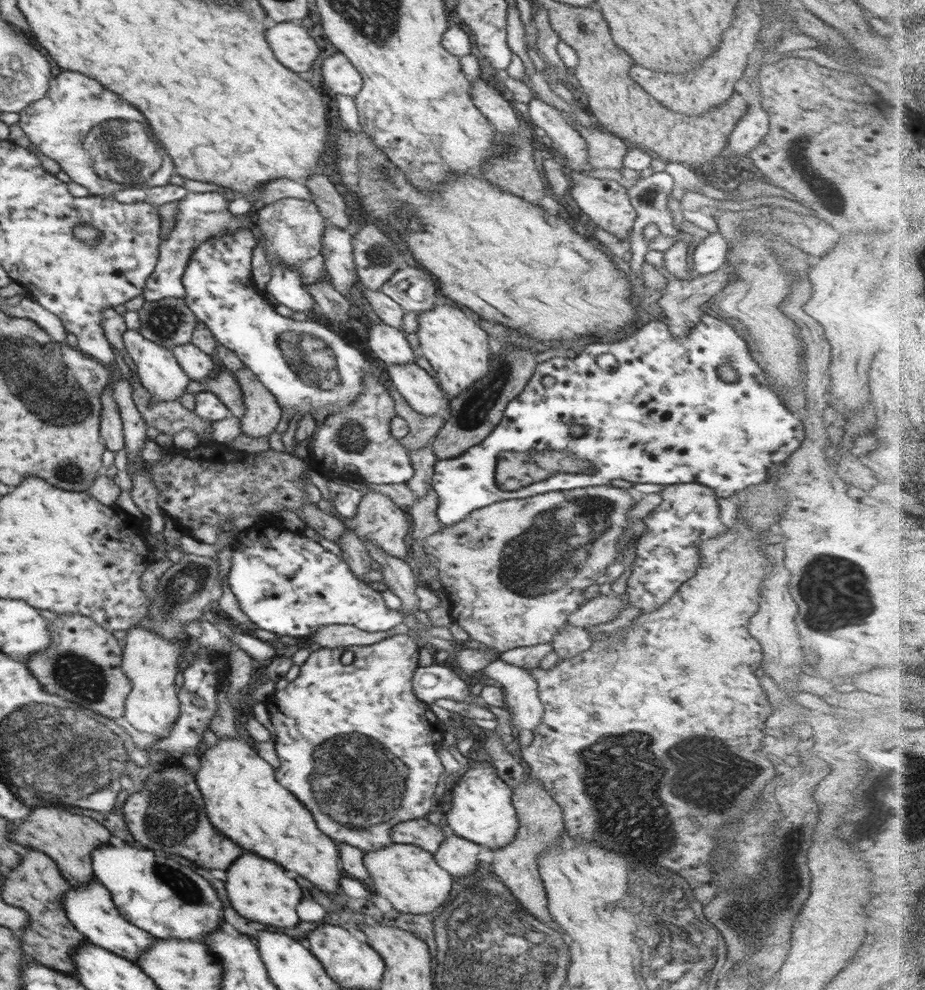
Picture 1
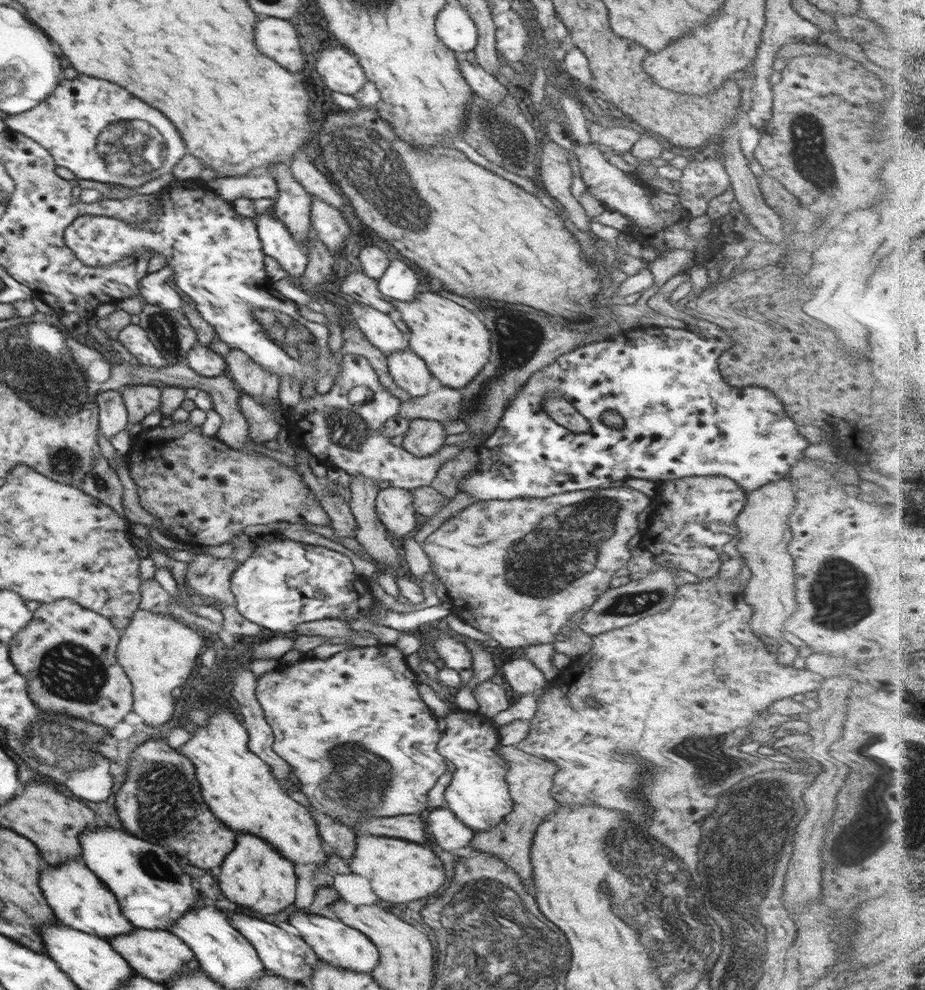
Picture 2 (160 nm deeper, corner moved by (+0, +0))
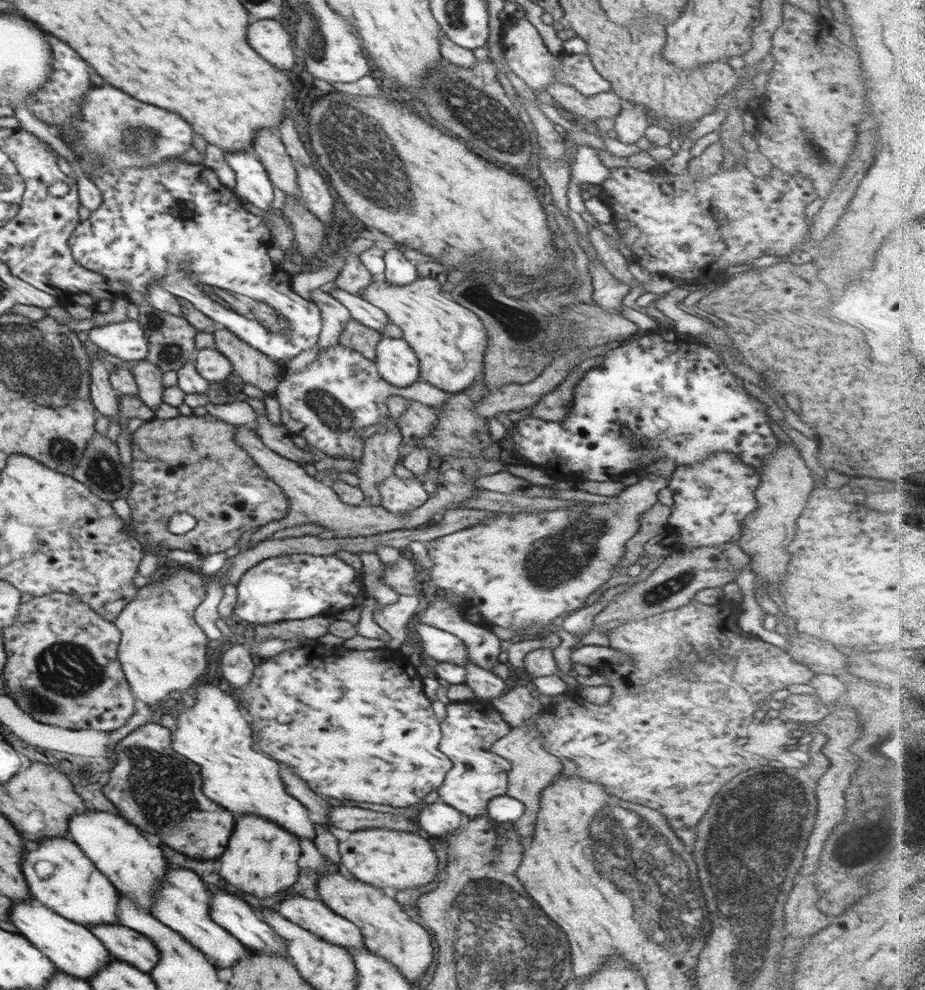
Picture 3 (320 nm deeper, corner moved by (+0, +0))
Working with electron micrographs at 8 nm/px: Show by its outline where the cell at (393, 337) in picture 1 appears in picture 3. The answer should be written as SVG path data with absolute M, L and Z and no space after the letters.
M340 288L330 290L330 296L339 300L350 311L351 318L364 326L378 330L382 334L384 326L390 323L388 315L377 306L370 304L361 296L345 292Z

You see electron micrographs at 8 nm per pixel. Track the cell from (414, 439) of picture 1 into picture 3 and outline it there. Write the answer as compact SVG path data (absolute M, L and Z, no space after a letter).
M351 318L339 336L339 343L343 347L354 349L374 362L377 353L376 345L382 337L383 335L378 330L364 326L361 322Z

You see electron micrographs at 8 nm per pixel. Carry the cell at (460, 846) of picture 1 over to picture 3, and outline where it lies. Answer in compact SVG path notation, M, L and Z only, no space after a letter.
M438 800L432 804L427 804L415 821L430 835L446 837L448 833L460 828L465 818L459 810L442 800Z

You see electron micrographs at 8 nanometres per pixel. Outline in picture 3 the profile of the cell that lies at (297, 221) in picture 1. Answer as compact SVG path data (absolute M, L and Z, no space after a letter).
M274 129L257 130L252 153L264 165L274 187L300 199L295 163Z

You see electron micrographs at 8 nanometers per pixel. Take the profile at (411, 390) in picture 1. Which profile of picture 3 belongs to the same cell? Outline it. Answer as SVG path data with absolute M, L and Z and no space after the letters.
M382 337L374 363L380 376L392 386L404 388L419 379L419 360L403 338Z

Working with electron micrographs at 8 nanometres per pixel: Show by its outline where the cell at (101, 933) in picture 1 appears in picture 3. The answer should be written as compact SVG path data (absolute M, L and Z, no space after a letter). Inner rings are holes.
M48 837L37 842L34 850L21 852L21 867L34 899L75 923L87 926L118 924L117 888L100 872L82 849L70 839ZM46 862L46 872L36 872L36 864Z

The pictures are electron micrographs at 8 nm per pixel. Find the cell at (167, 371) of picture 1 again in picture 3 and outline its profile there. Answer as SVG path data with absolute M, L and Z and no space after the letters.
M138 321L113 322L106 326L92 327L89 331L90 342L94 342L98 353L108 361L132 365L145 360L149 348Z

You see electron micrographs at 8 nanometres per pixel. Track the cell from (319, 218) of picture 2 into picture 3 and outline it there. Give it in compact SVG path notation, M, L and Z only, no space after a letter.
M294 163L300 199L307 209L323 222L324 226L330 225L334 199L330 195L324 178L313 167Z

